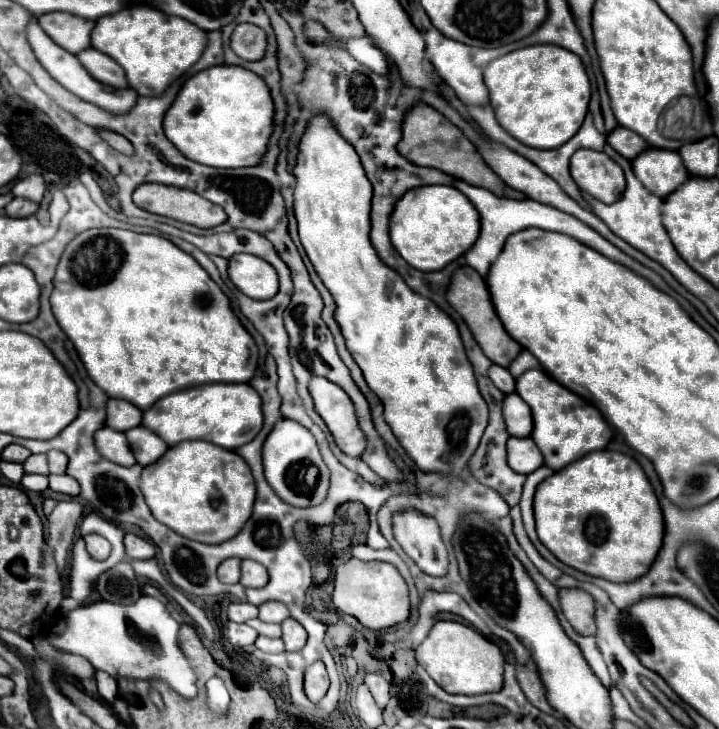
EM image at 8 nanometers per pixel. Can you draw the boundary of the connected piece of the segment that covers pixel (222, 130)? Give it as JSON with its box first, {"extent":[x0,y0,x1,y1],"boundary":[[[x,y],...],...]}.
{"extent":[164,66,274,168],"boundary":[[[210,66],[190,76],[164,114],[166,138],[190,160],[214,168],[240,168],[260,162],[272,134],[274,106],[260,76],[242,66]]]}

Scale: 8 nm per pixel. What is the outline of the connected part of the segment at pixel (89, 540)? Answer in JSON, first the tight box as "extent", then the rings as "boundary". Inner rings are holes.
{"extent":[84,534,110,560],"boundary":[[[88,534],[88,536],[84,536],[84,540],[86,540],[88,554],[90,554],[94,560],[106,560],[106,558],[110,556],[110,542],[108,542],[104,536]]]}

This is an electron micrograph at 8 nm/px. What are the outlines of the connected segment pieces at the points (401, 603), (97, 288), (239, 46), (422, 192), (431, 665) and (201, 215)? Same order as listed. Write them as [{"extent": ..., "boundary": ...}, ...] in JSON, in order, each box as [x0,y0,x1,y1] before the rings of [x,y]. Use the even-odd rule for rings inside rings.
[{"extent":[332,558,410,630],"boundary":[[[350,558],[336,568],[332,604],[338,612],[354,616],[370,630],[382,630],[400,624],[408,618],[410,610],[408,586],[394,566],[386,562],[362,562],[358,558]]]},{"extent":[50,228,258,410],"boundary":[[[118,228],[78,234],[56,266],[50,304],[94,384],[110,398],[128,400],[140,410],[182,388],[210,382],[248,382],[258,364],[258,348],[234,314],[228,296],[190,254],[162,236]]]},{"extent":[230,26,266,60],"boundary":[[[250,26],[250,34],[230,40],[230,46],[244,60],[260,60],[266,50],[266,34],[258,26]]]},{"extent":[390,186,480,272],"boundary":[[[420,186],[408,190],[390,214],[390,242],[416,270],[434,272],[464,254],[478,238],[480,222],[472,202],[454,186]]]},{"extent":[414,622,504,694],"boundary":[[[436,622],[426,640],[414,650],[416,662],[448,694],[486,694],[502,686],[504,658],[496,644],[460,622]]]},{"extent":[134,184,226,228],"boundary":[[[142,184],[134,190],[134,204],[152,214],[174,218],[198,228],[214,228],[226,222],[220,206],[214,206],[196,192],[164,184]]]}]

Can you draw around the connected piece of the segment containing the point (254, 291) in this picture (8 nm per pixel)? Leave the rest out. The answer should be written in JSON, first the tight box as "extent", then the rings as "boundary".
{"extent":[228,254,278,300],"boundary":[[[250,254],[232,256],[228,276],[232,284],[252,300],[268,300],[278,292],[276,270],[262,258]]]}

